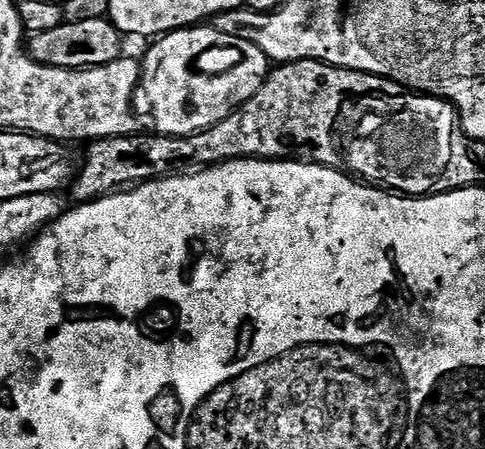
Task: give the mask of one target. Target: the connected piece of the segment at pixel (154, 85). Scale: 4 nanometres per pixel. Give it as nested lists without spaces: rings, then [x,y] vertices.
[[[197,25],[161,35],[145,55],[142,55],[142,95],[148,98],[155,130],[162,135],[197,135],[218,121],[230,117],[234,111],[258,93],[268,77],[270,61],[258,45],[242,41],[242,37],[230,37],[215,25]]]

